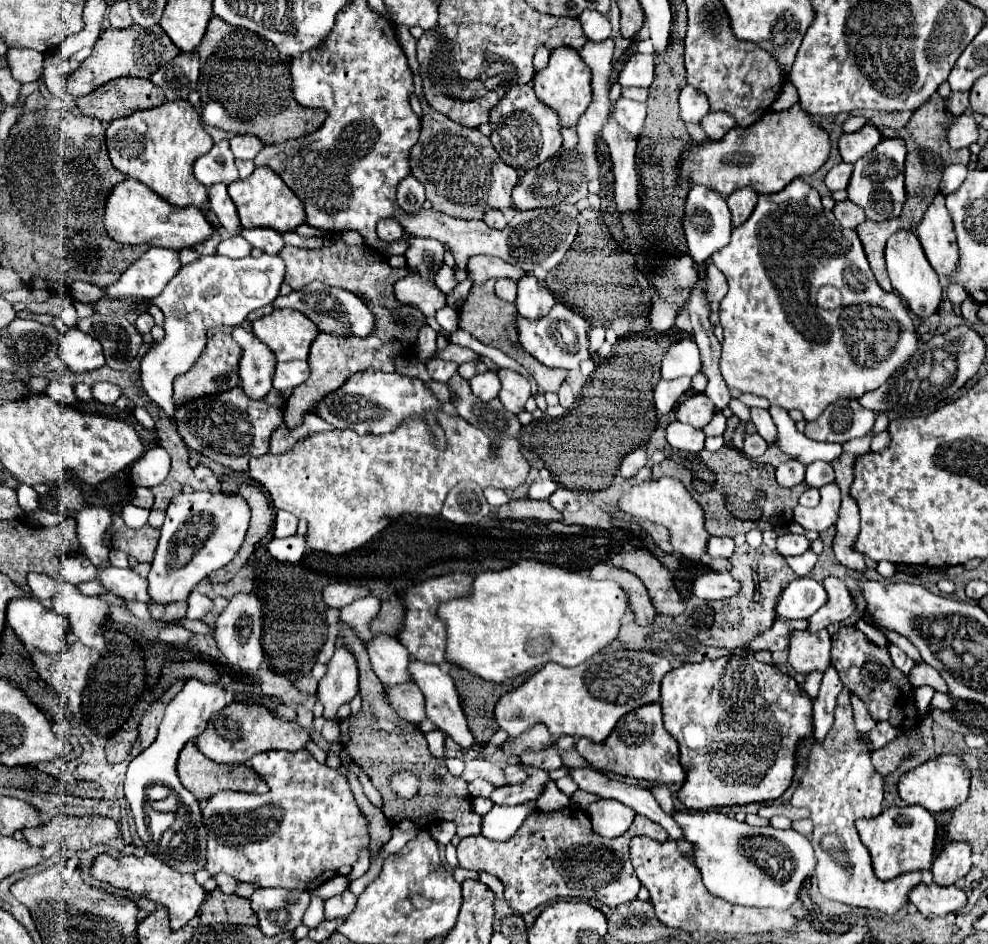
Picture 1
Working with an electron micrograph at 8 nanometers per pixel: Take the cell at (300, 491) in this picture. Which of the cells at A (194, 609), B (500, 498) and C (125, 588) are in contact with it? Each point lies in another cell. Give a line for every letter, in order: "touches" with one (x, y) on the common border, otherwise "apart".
A: apart
B: touches (495, 487)
C: apart

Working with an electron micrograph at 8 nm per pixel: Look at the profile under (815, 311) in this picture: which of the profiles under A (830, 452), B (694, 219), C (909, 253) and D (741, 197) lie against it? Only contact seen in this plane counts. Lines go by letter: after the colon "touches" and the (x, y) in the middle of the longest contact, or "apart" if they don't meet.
A: touches (779, 407)
B: touches (723, 246)
C: touches (901, 298)
D: touches (750, 215)

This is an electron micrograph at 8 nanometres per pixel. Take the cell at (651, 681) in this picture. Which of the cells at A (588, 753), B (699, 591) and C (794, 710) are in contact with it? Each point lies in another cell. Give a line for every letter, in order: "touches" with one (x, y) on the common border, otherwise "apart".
A: touches (616, 723)
B: apart
C: touches (661, 682)

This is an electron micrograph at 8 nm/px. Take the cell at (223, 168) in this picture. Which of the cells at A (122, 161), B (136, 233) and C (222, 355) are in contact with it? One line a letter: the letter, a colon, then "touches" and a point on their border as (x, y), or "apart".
A: touches (194, 163)
B: apart
C: apart

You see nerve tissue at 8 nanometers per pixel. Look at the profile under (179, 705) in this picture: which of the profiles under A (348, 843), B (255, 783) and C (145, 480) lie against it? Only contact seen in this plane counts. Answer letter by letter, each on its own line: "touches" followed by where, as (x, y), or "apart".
A: touches (207, 834)
B: touches (180, 779)
C: apart

